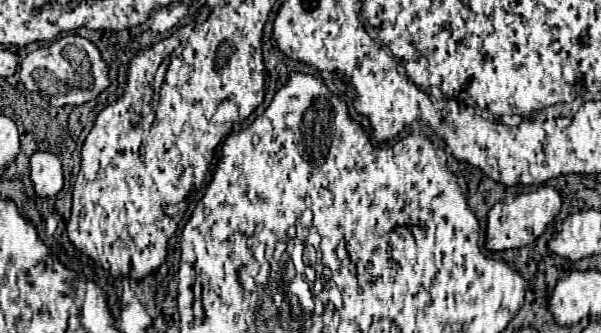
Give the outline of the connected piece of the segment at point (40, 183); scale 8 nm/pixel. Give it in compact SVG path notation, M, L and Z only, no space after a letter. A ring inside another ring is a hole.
M36 152L30 158L34 190L40 196L56 196L64 186L62 162L52 152Z

